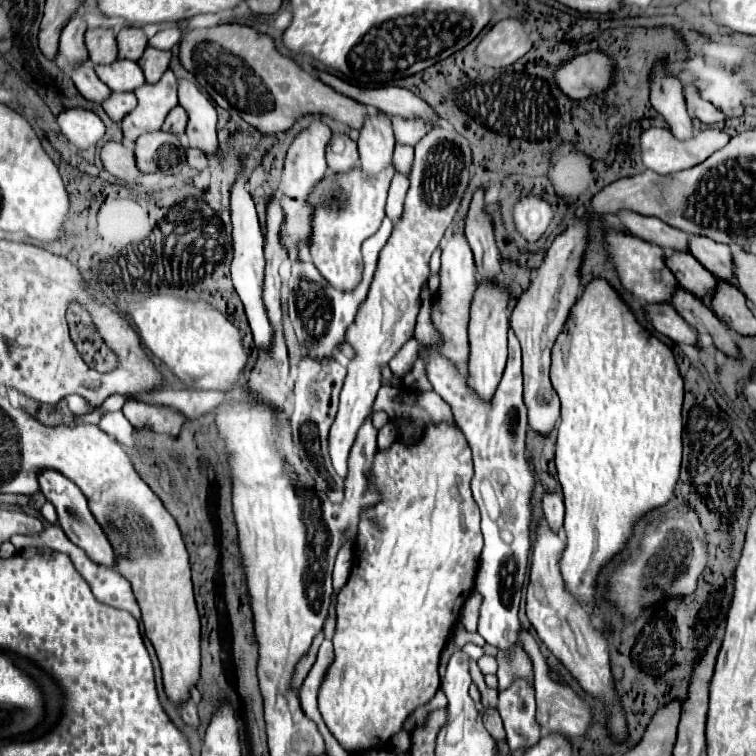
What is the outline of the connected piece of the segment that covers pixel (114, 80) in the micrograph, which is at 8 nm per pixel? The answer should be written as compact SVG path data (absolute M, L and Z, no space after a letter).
M127 59L109 65L95 65L95 73L111 91L135 91L145 83L141 67Z

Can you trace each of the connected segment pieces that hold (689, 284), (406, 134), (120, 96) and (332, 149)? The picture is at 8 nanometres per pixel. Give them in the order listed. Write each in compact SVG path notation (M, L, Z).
M673 253L665 263L685 291L703 303L709 303L713 291L717 289L717 279L691 253Z
M401 115L393 117L393 129L395 129L395 139L405 145L415 145L427 131L427 125L419 117L405 119Z
M111 93L111 97L103 103L105 113L115 121L121 123L125 115L129 115L137 105L137 99L133 93Z
M335 133L331 141L327 143L327 165L331 171L341 173L349 171L351 167L359 165L359 153L357 153L357 143L351 141L349 135Z

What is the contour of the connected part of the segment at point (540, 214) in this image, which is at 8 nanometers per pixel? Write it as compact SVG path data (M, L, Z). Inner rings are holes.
M521 197L513 209L515 225L527 241L537 241L551 223L551 205L539 197Z

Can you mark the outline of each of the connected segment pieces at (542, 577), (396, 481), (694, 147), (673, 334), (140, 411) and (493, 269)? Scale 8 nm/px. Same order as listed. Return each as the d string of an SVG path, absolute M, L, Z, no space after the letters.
M539 525L537 541L533 545L531 575L529 575L529 585L527 585L527 617L531 625L535 627L539 639L549 647L549 651L557 659L561 659L561 663L573 673L573 677L581 683L581 687L587 693L591 693L593 699L603 701L607 705L611 713L609 731L615 739L623 739L627 735L627 729L625 729L623 709L613 691L607 641L603 633L593 625L585 607L565 589L565 583L559 571L559 559L561 559L563 549L565 549L563 539L557 533L549 531L545 525Z
M431 421L413 443L395 441L387 449L379 449L375 453L369 481L381 499L379 499L379 503L365 507L359 517L359 535L357 535L357 545L355 545L353 567L351 567L347 583L341 587L341 591L337 595L337 635L333 637L335 663L329 667L327 677L319 691L321 715L323 715L329 731L335 735L335 739L343 747L347 747L349 753L363 753L373 747L385 747L385 741L381 737L393 737L403 727L407 715L417 705L423 705L425 701L429 701L435 695L435 691L439 689L439 673L437 673L439 657L441 657L441 651L447 645L447 639L451 637L455 625L459 623L459 611L461 611L465 599L473 593L479 555L483 549L483 535L479 529L479 511L477 511L477 503L469 489L471 477L473 477L471 449L469 449L469 443L457 423L445 423L445 421L433 423Z
M651 127L647 131L643 131L641 135L641 155L643 155L643 165L647 169L657 171L659 175L667 175L667 173L677 173L683 169L689 169L693 165L699 165L701 161L705 161L709 155L713 155L715 151L719 151L721 147L725 147L729 143L729 135L723 129L717 127L709 127L709 129L699 129L695 131L695 135L691 139L677 139L669 129L659 129L659 127Z
M647 305L645 309L649 311L649 319L659 333L671 337L675 343L697 343L697 333L691 331L693 327L671 305Z
M129 401L123 407L125 417L131 421L135 427L149 427L157 433L167 433L175 437L185 421L185 417L169 407L159 407L159 405L147 405L147 403L137 403Z
M483 189L475 191L469 211L465 215L465 237L473 249L477 271L485 279L497 279L501 271L499 263L499 249L495 245L493 235L493 217L485 207Z

